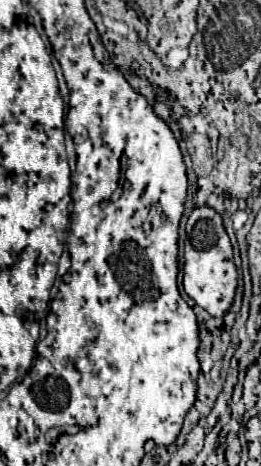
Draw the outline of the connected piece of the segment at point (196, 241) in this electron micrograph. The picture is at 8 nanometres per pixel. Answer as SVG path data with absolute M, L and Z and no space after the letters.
M210 206L194 208L186 224L186 242L184 242L182 284L184 284L186 294L208 314L222 316L234 300L236 280L238 280L238 272L232 258L232 244L222 226L222 216Z

